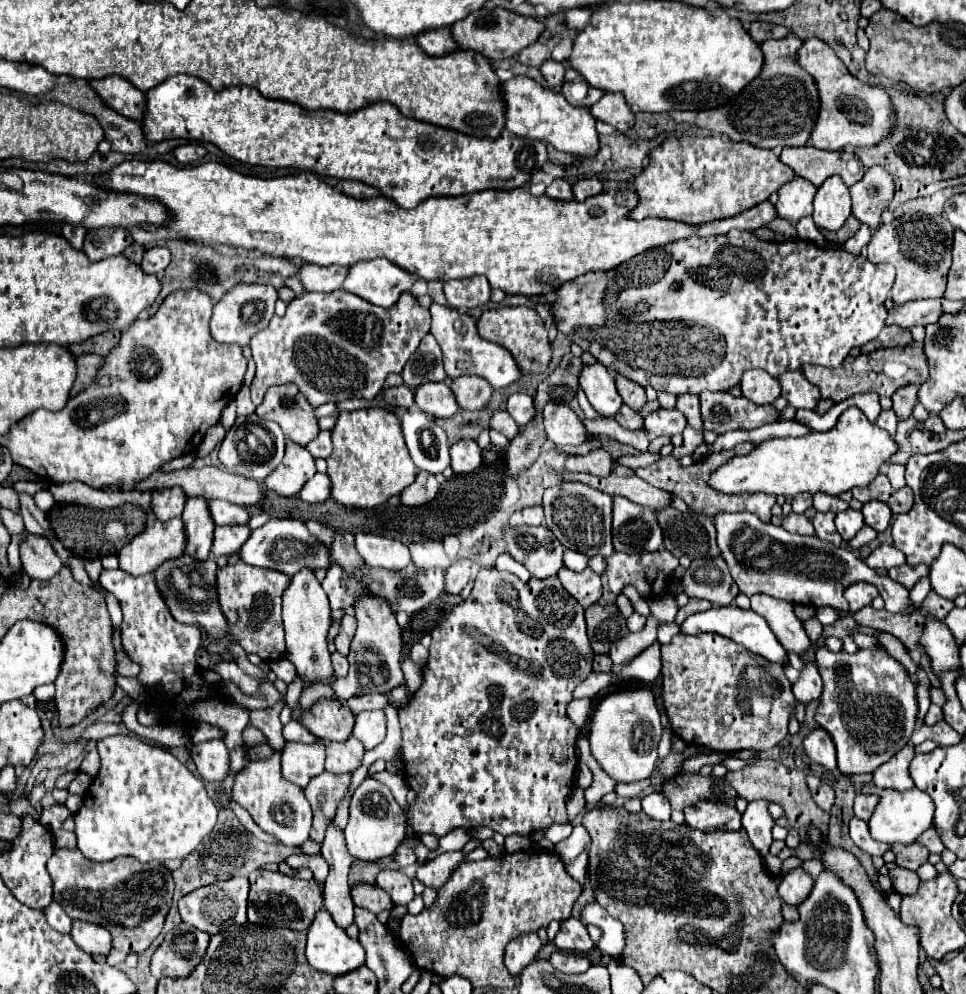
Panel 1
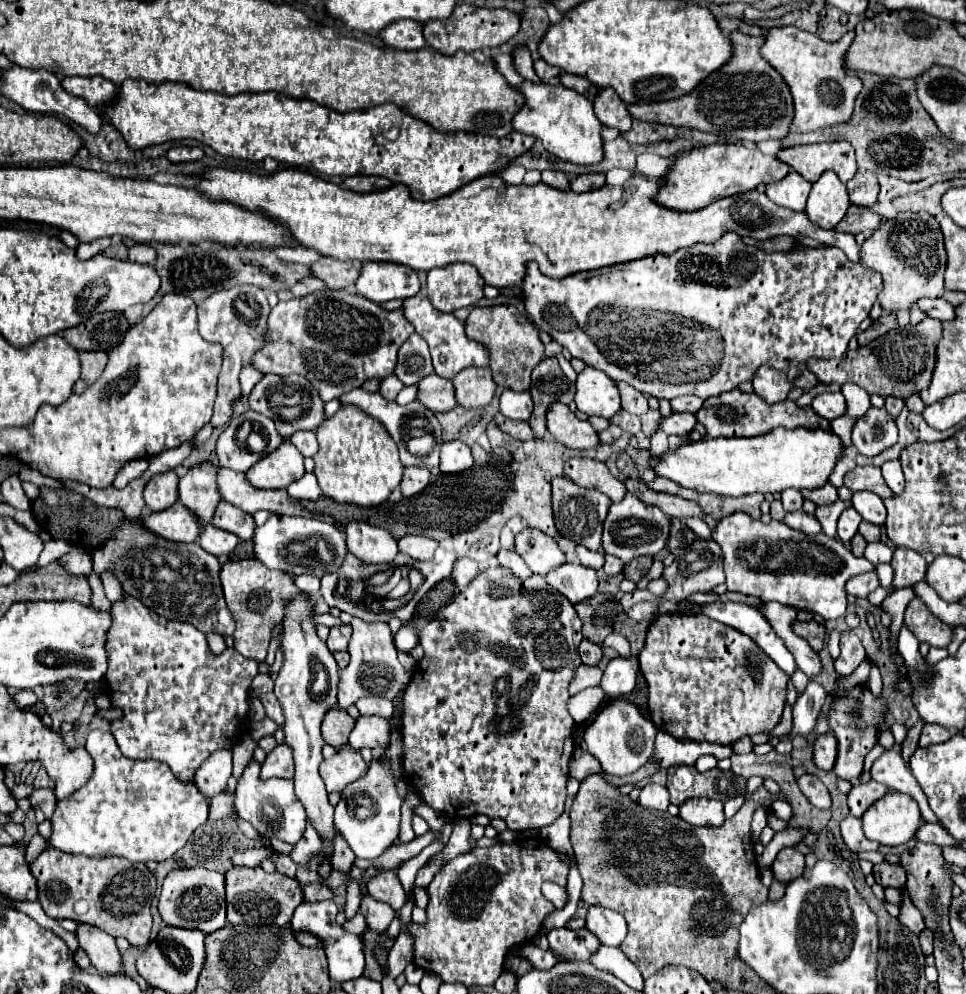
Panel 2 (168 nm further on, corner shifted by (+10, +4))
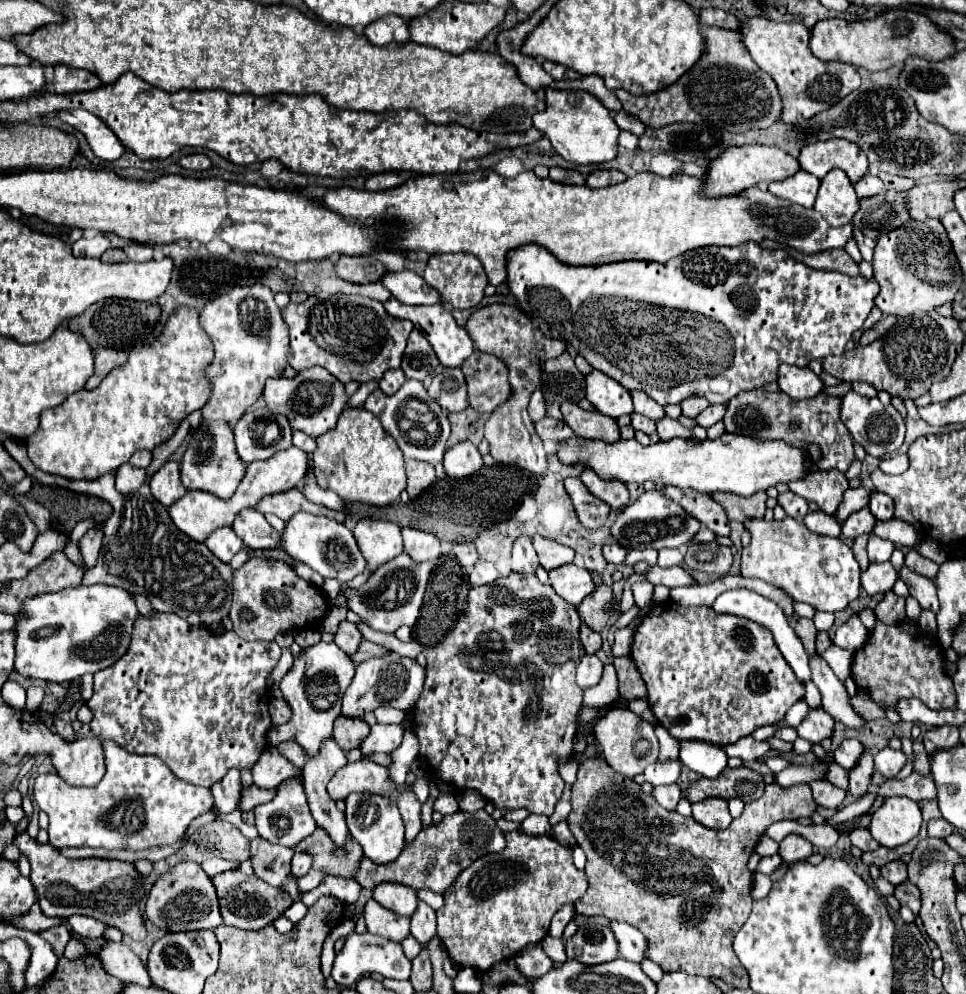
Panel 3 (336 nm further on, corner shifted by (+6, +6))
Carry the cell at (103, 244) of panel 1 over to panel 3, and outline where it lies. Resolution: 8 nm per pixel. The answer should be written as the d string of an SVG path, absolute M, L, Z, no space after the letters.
M87 235L73 243L75 257L101 257L109 249L107 235Z

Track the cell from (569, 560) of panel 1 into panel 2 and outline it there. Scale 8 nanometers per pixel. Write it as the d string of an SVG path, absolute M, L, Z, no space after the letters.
M577 545L577 557L585 567L593 567L593 569L601 569L605 563L605 553L603 551L591 551L583 545Z

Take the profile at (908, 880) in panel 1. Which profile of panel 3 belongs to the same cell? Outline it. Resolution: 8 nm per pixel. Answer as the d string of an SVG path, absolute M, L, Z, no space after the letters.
M891 861L881 867L881 877L887 879L891 885L899 885L907 881L907 865L903 861Z

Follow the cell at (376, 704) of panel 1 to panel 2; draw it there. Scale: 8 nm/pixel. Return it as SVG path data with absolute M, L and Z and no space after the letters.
M363 697L355 705L361 711L361 715L379 715L385 719L393 717L393 703L385 697Z

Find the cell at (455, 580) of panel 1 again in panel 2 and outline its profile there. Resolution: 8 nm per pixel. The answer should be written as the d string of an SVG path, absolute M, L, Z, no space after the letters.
M459 559L455 563L455 571L453 571L453 581L455 585L469 585L475 575L479 575L479 563L473 559Z

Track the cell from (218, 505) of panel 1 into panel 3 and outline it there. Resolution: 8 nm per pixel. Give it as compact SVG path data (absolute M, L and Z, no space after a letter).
M257 509L239 511L231 527L251 549L269 549L279 545L279 533L265 521L265 517Z

